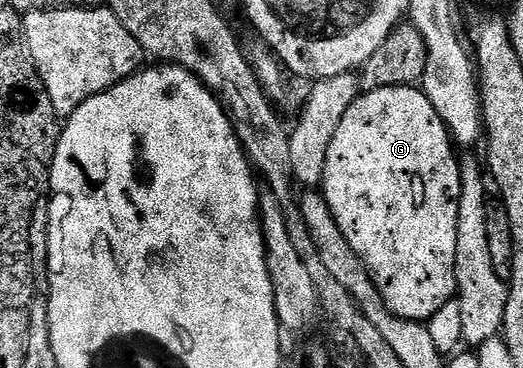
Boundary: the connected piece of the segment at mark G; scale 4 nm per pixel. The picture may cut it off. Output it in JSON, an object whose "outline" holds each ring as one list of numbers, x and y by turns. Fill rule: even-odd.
{"outline":[[418,86,377,88,375,91,363,91,349,105,345,117,341,117,341,125,337,125,337,133,333,133,333,145,329,145,329,157,325,157,325,173,321,184,321,194,329,205,337,225,341,225,341,233,345,233,345,241,353,245,357,257,367,266,367,274,375,282,385,305,397,317,416,321,429,321,441,305,452,302,457,295,457,277,455,262,457,261,457,217,459,216,459,198,461,197,461,177,459,176,458,158,451,159,453,140,446,125,441,121,437,109,429,101,429,97]]}

